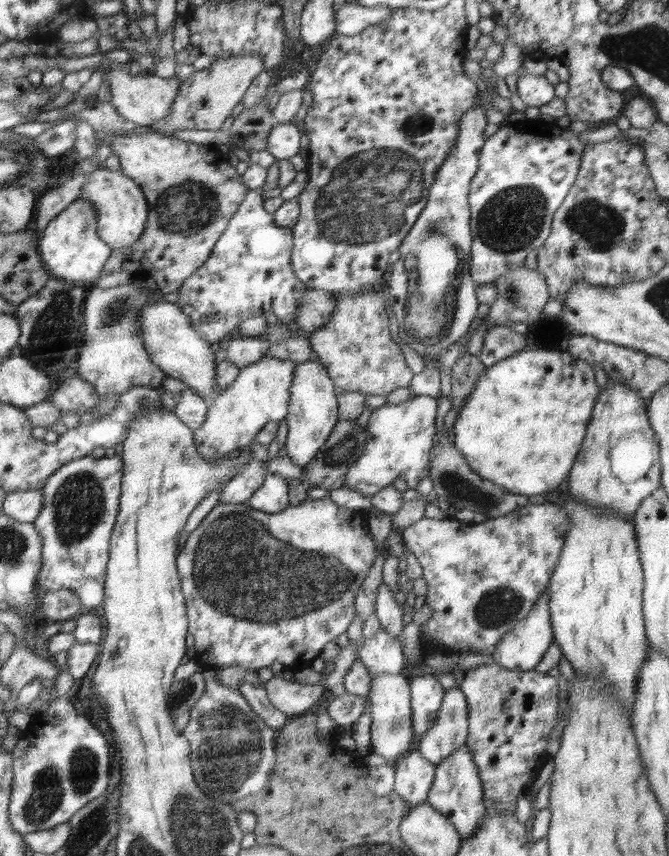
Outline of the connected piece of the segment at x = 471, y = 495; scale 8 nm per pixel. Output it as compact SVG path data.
M445 427L433 438L435 448L431 450L431 470L428 477L432 479L433 490L436 498L440 498L450 505L476 513L486 515L488 519L504 516L512 510L523 507L528 503L528 497L523 494L515 495L501 486L492 484L490 480L484 480L478 474L474 474L468 467L464 458L455 450L454 427Z

